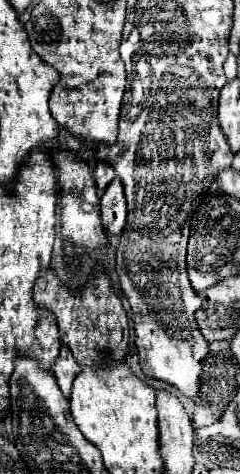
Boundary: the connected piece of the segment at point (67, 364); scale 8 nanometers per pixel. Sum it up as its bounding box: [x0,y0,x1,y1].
[53,345,79,399]

